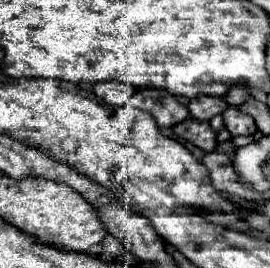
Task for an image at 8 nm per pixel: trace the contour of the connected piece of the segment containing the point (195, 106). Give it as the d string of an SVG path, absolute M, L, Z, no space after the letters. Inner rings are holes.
M197 96L195 100L189 102L189 112L195 120L205 120L209 122L215 114L221 114L229 104L223 98L215 98L215 96Z

